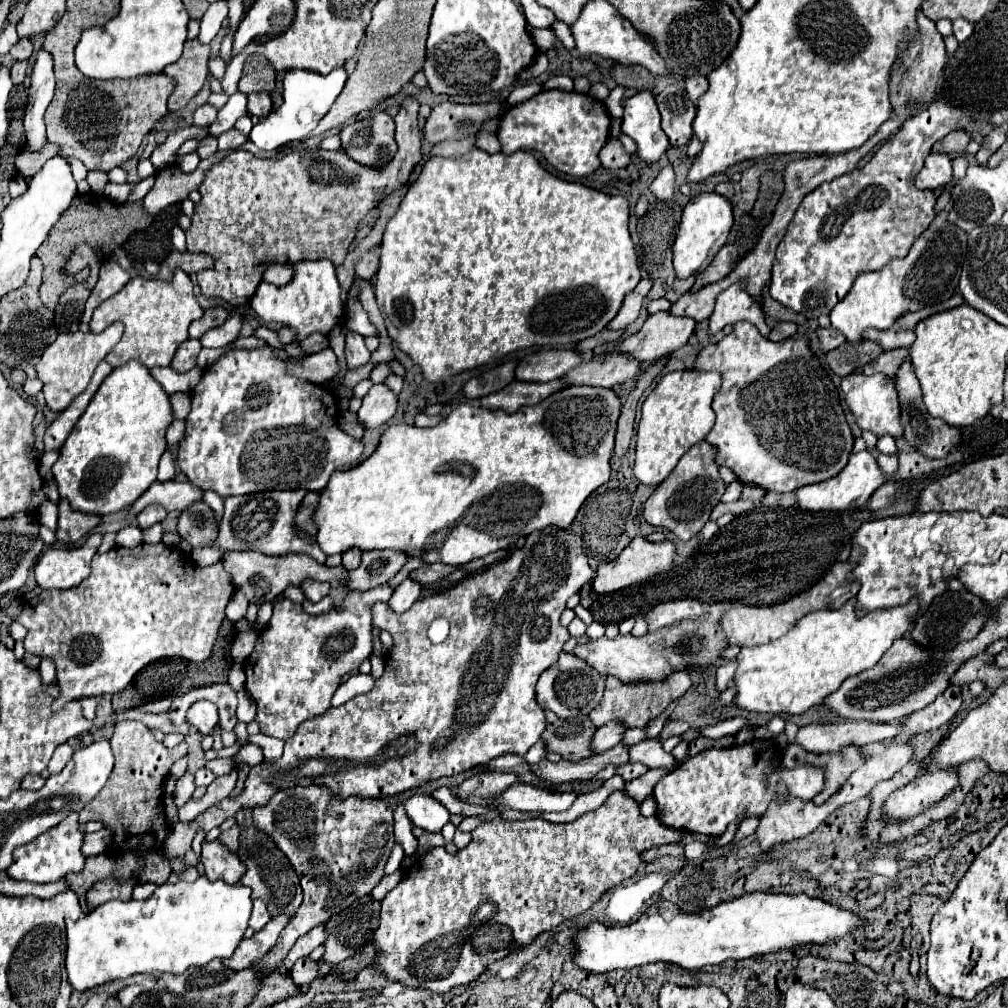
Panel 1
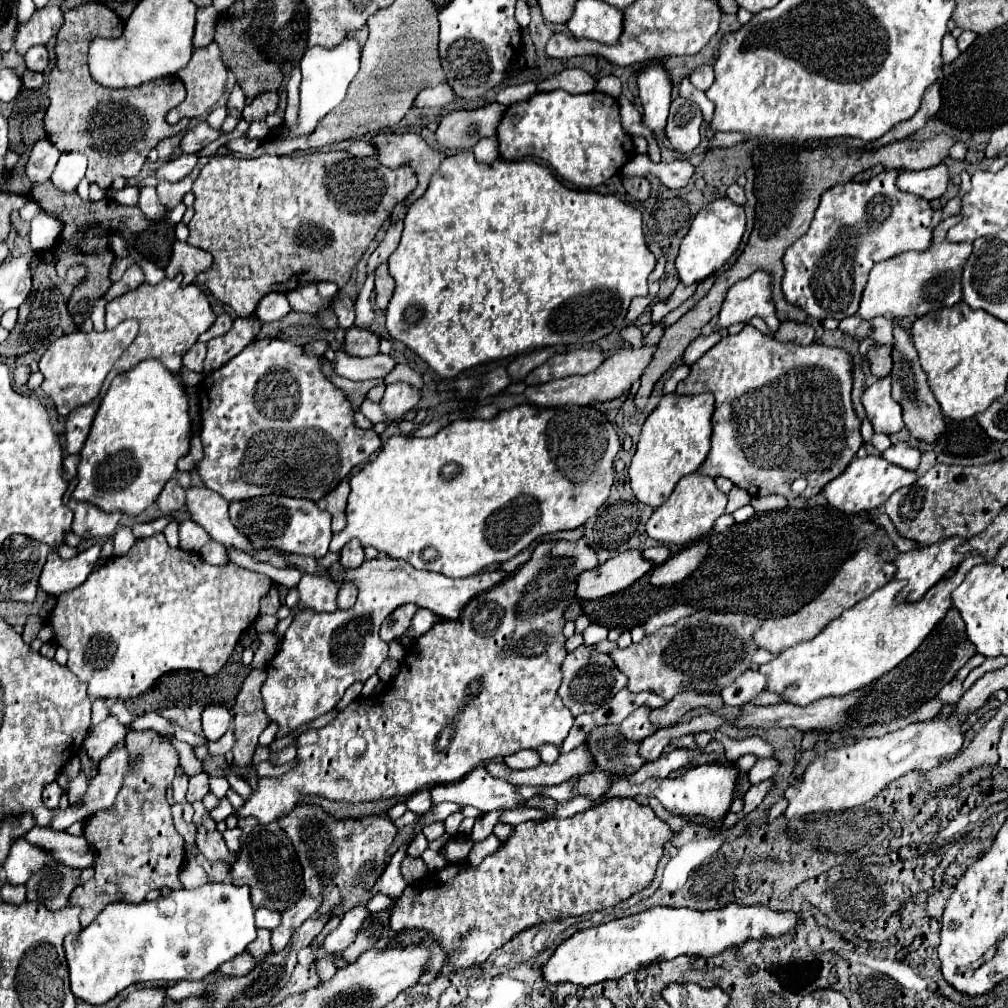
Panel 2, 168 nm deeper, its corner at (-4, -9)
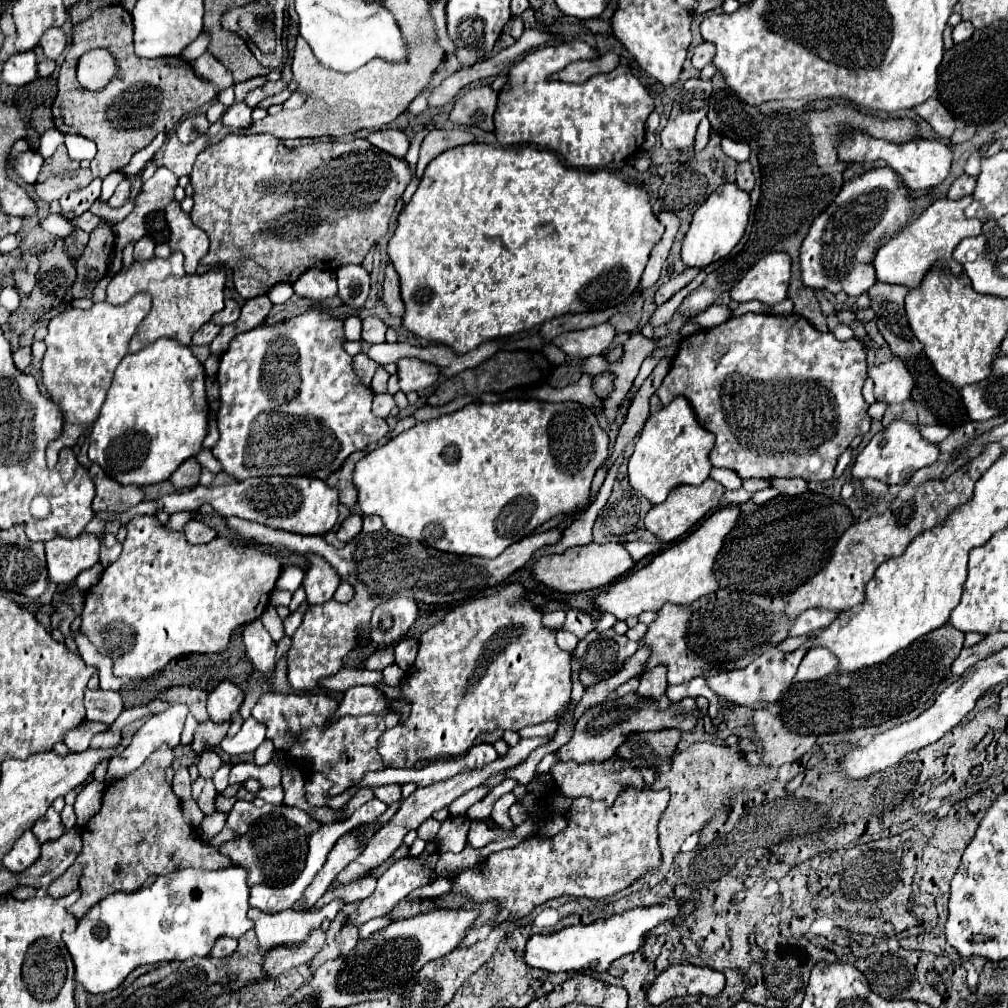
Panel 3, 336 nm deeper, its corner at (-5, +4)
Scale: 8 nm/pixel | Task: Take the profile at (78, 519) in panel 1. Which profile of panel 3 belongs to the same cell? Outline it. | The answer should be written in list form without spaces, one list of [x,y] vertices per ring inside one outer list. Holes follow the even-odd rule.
[[[99,466],[89,468],[91,478],[97,488],[97,496],[93,500],[95,512],[125,512],[143,500],[143,488],[139,486],[121,486],[113,482]]]

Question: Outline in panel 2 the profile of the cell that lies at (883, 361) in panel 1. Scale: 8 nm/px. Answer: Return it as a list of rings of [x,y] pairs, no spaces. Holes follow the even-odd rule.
[[[872,345],[870,347],[870,371],[876,377],[888,377],[892,371],[892,347],[888,345]]]

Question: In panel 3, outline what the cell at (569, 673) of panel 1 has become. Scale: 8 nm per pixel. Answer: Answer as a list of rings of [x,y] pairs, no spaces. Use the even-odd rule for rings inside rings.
[[[607,630],[603,634],[589,632],[573,652],[573,658],[577,658],[583,666],[583,686],[611,678],[637,648],[637,642],[631,642],[627,636],[621,636],[615,630]]]

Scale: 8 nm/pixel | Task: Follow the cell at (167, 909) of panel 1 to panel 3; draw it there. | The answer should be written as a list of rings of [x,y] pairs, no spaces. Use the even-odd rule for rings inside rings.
[[[239,866],[221,870],[185,868],[159,876],[149,888],[133,894],[109,894],[79,920],[75,932],[63,934],[75,964],[75,980],[87,992],[103,994],[117,988],[141,964],[209,956],[219,938],[241,938],[253,928],[247,918],[247,900],[247,870]]]

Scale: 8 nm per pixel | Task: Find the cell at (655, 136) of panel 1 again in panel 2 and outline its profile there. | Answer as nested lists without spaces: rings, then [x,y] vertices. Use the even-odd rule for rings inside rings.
[[[650,63],[638,75],[638,89],[640,89],[640,103],[642,103],[642,125],[648,127],[654,137],[662,135],[666,127],[668,107],[670,107],[670,91],[672,85],[668,75],[660,63]]]

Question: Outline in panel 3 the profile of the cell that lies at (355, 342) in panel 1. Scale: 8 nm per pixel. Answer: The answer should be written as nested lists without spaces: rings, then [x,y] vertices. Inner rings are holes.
[[[367,316],[363,320],[363,342],[367,344],[379,344],[379,342],[385,342],[385,332],[387,332],[387,326],[381,318],[377,316]]]

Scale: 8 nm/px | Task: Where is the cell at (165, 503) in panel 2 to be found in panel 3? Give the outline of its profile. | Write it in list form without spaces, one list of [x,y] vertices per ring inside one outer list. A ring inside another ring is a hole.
[[[195,458],[185,460],[169,478],[173,482],[173,486],[177,490],[185,490],[185,488],[193,488],[199,482],[199,474],[201,474],[201,464]]]

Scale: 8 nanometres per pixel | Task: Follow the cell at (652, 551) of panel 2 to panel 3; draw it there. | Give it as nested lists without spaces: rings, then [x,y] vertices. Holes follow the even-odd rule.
[[[629,542],[629,544],[625,544],[625,548],[627,548],[627,552],[631,554],[633,562],[639,562],[639,560],[641,560],[641,558],[645,558],[647,554],[651,554],[651,552],[659,550],[659,544],[647,544],[647,542]]]

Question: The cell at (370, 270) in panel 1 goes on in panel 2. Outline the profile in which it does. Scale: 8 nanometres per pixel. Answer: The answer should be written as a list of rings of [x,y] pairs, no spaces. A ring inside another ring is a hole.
[[[382,263],[374,273],[374,291],[376,291],[376,303],[384,311],[394,291],[394,279],[390,277],[386,263]]]

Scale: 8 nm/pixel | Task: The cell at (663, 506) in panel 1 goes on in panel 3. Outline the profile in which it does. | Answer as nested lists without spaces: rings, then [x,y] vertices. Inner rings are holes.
[[[707,478],[701,486],[679,486],[677,490],[673,490],[673,494],[669,494],[669,498],[663,504],[657,504],[647,512],[645,528],[653,532],[661,542],[675,542],[721,504],[723,492],[725,488],[711,478]]]

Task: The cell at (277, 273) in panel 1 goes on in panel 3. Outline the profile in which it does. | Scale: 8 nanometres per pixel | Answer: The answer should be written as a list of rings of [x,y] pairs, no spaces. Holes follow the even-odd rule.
[[[345,264],[337,270],[337,282],[339,282],[339,298],[353,306],[361,308],[369,296],[371,290],[371,278],[369,272],[363,266]]]

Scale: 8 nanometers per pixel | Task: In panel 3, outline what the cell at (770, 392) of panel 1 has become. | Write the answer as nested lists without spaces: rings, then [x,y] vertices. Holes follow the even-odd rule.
[[[791,312],[785,316],[773,316],[773,314],[745,314],[739,318],[729,318],[725,324],[709,330],[703,338],[683,338],[677,354],[673,356],[671,362],[671,370],[665,376],[663,384],[659,386],[659,390],[655,392],[661,400],[661,404],[669,404],[673,398],[683,396],[687,398],[687,402],[691,404],[697,420],[701,422],[701,426],[709,432],[713,432],[717,436],[715,448],[711,452],[711,464],[717,468],[731,468],[733,472],[737,472],[741,478],[805,478],[805,480],[827,480],[833,476],[835,466],[839,456],[849,448],[849,444],[853,442],[855,436],[863,436],[869,432],[871,426],[871,416],[867,414],[869,404],[865,402],[861,388],[863,382],[867,378],[867,352],[863,348],[863,344],[857,338],[849,338],[849,340],[837,340],[831,332],[819,332],[815,330],[807,318],[801,318],[799,314]]]

